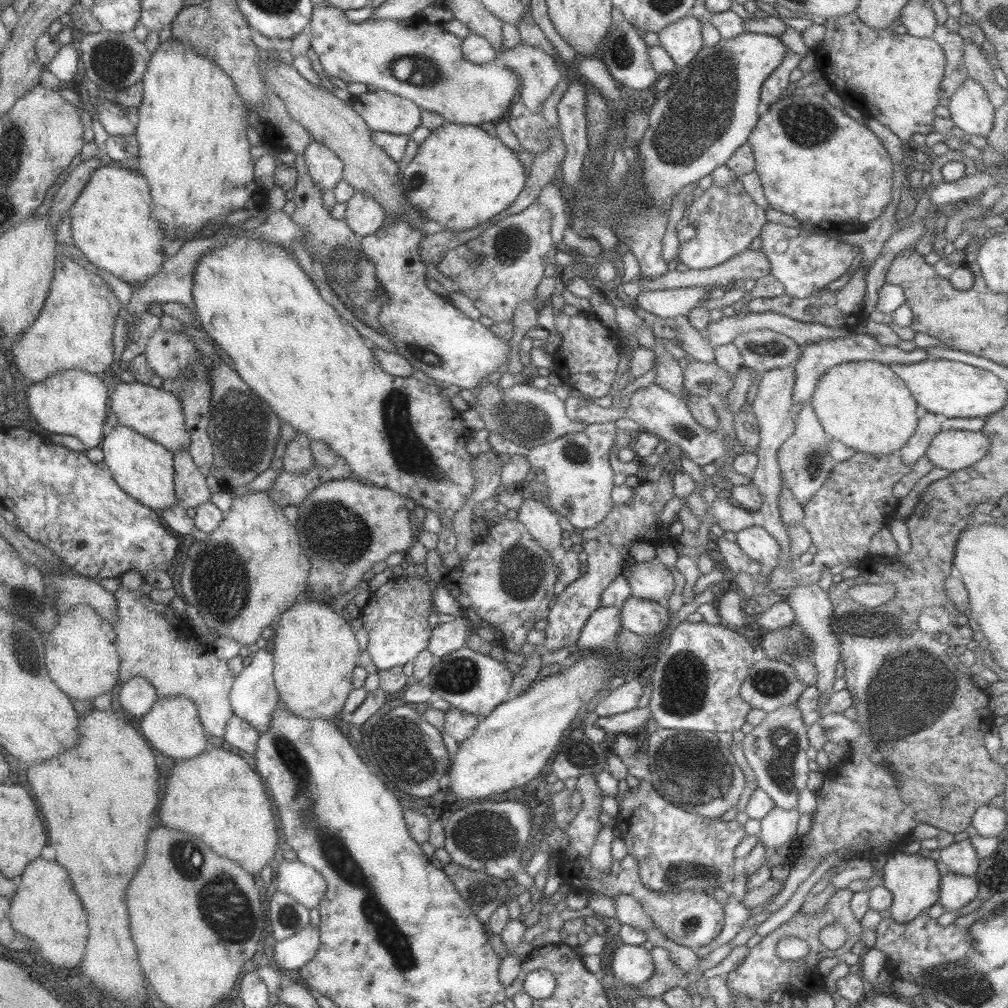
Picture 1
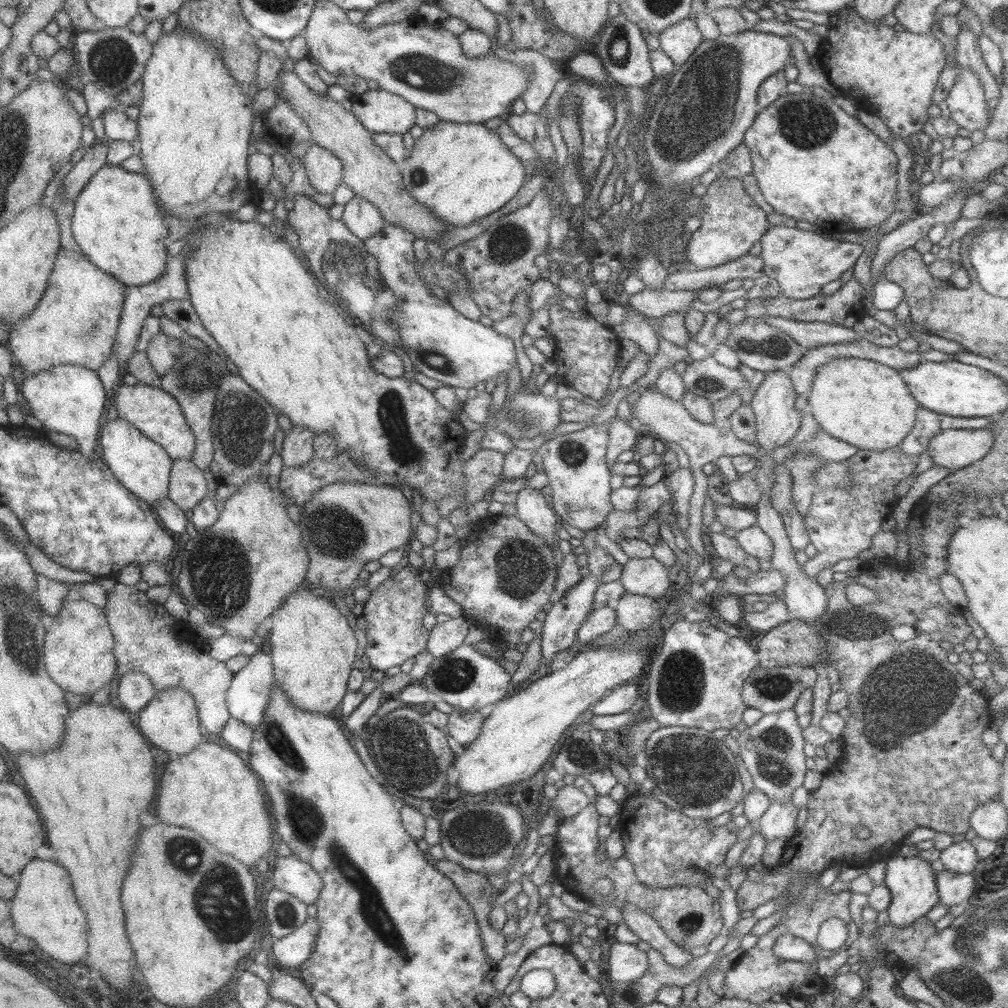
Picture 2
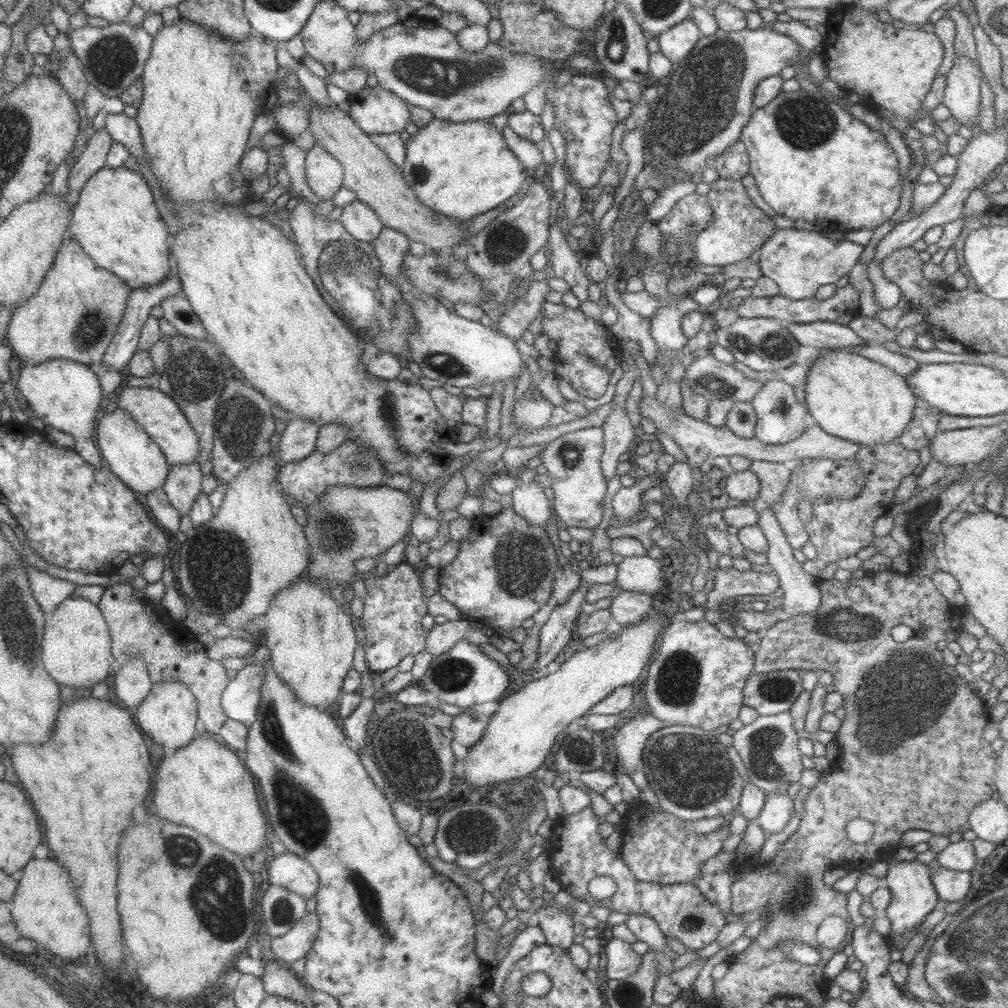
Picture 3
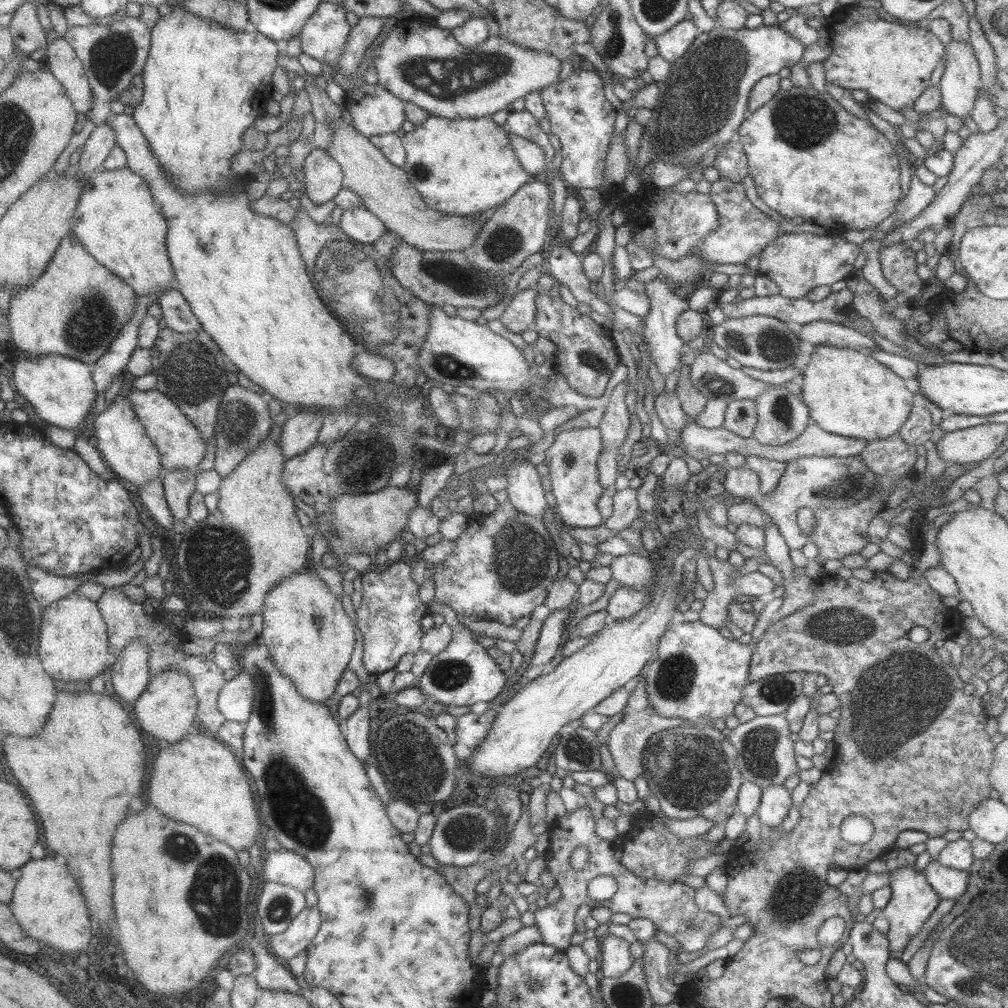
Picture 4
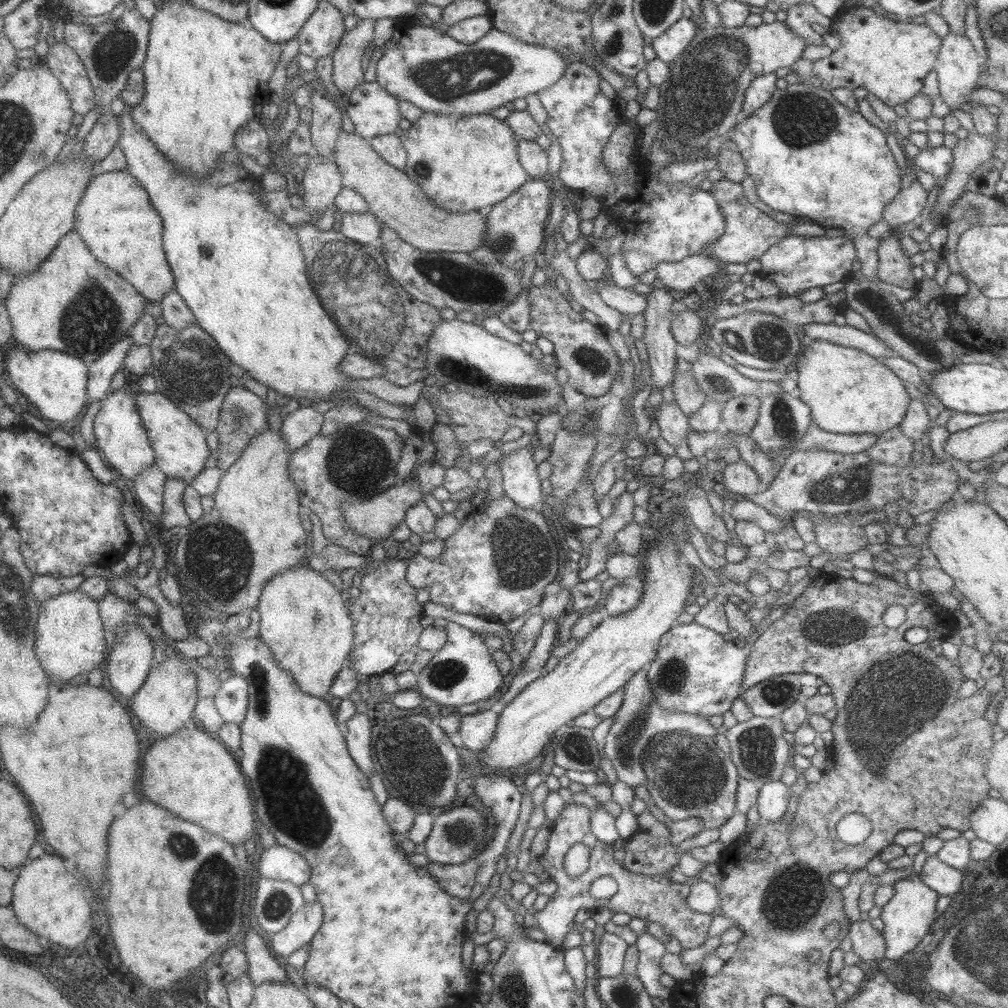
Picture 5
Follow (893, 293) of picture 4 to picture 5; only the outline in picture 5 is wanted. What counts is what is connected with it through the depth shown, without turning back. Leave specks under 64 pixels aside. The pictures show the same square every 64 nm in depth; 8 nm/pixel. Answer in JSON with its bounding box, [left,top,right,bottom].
[728,82,903,281]

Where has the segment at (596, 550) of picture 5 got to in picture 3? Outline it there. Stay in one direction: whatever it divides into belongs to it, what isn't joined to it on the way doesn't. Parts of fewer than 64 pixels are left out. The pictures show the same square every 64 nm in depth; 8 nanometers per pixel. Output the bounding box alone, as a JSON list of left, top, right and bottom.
[612,473,661,525]

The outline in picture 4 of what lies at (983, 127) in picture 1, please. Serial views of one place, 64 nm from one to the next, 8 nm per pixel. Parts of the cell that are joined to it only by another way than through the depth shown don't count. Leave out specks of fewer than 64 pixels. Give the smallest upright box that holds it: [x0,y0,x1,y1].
[939,40,983,121]

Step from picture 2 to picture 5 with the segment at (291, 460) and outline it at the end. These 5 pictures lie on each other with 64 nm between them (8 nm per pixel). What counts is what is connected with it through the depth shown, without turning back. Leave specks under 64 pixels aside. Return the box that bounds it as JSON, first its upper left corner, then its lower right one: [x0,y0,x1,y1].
[282,407,323,453]

